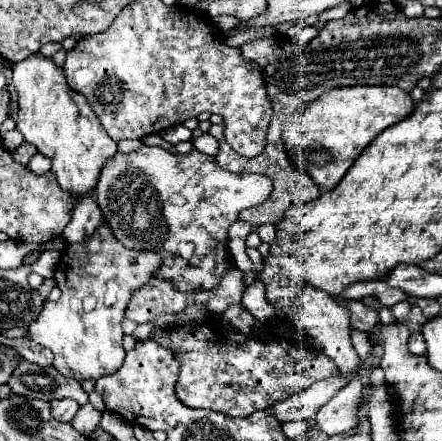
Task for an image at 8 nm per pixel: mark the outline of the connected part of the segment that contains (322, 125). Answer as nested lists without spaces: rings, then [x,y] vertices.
[[[398,87],[330,89],[286,125],[284,141],[288,157],[296,167],[308,171],[322,189],[334,189],[372,139],[390,125],[406,119],[412,111],[414,101],[410,93]]]

